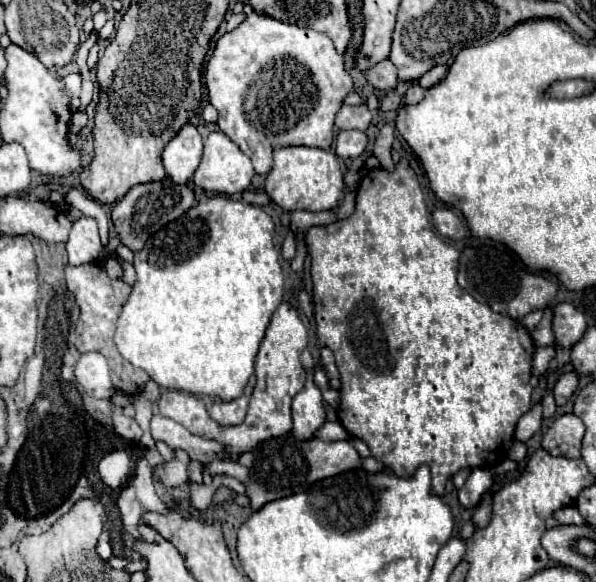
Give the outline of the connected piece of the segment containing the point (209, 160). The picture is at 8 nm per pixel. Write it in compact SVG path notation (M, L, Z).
M221 130L211 132L207 136L205 146L203 146L201 164L199 164L199 168L195 170L195 176L193 176L195 186L199 186L199 188L203 188L207 192L229 194L231 196L231 194L237 194L237 192L247 190L253 176L255 176L255 170L253 170L251 160L237 148L235 142L231 142Z

